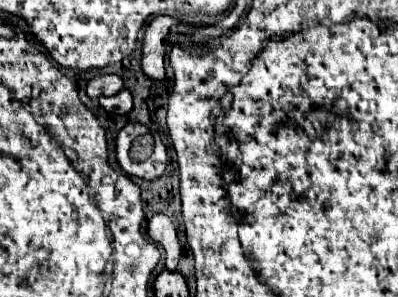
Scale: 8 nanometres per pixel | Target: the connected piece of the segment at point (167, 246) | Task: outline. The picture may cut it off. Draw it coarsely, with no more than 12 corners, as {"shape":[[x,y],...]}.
{"shape":[[154,215],[146,233],[164,247],[166,269],[176,271],[182,253],[176,225]]}

